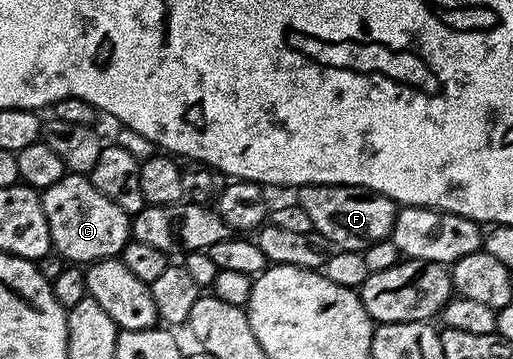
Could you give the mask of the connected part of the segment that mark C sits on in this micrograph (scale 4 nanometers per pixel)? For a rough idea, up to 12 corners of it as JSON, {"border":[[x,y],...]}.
{"border":[[87,176],[40,194],[68,263],[119,258],[129,214]]}

